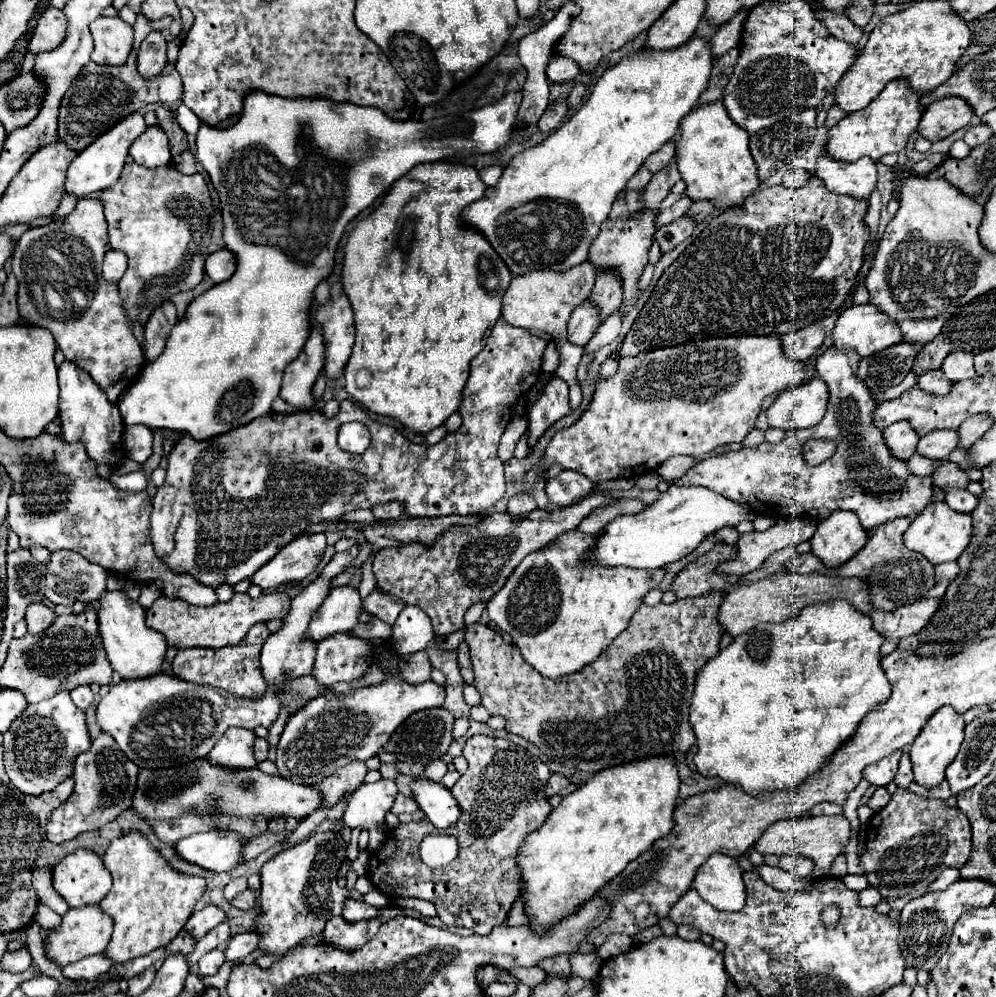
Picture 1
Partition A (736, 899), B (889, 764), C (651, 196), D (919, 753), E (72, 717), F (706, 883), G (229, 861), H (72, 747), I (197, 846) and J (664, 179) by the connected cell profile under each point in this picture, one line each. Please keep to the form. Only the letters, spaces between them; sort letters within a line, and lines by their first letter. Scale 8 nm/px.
A F
B
C J
D
E H
G I

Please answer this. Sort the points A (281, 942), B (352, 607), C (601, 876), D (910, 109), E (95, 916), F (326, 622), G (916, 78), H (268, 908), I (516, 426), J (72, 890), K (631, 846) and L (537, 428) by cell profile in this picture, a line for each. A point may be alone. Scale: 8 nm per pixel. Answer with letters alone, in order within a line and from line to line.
A H
B F
C K
D
E
G
I
J
L

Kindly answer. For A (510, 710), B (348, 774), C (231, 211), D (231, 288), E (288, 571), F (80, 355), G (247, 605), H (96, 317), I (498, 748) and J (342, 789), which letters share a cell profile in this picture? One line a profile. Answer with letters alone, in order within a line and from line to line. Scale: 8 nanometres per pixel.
A
B J
C D
E
F H
G
I

